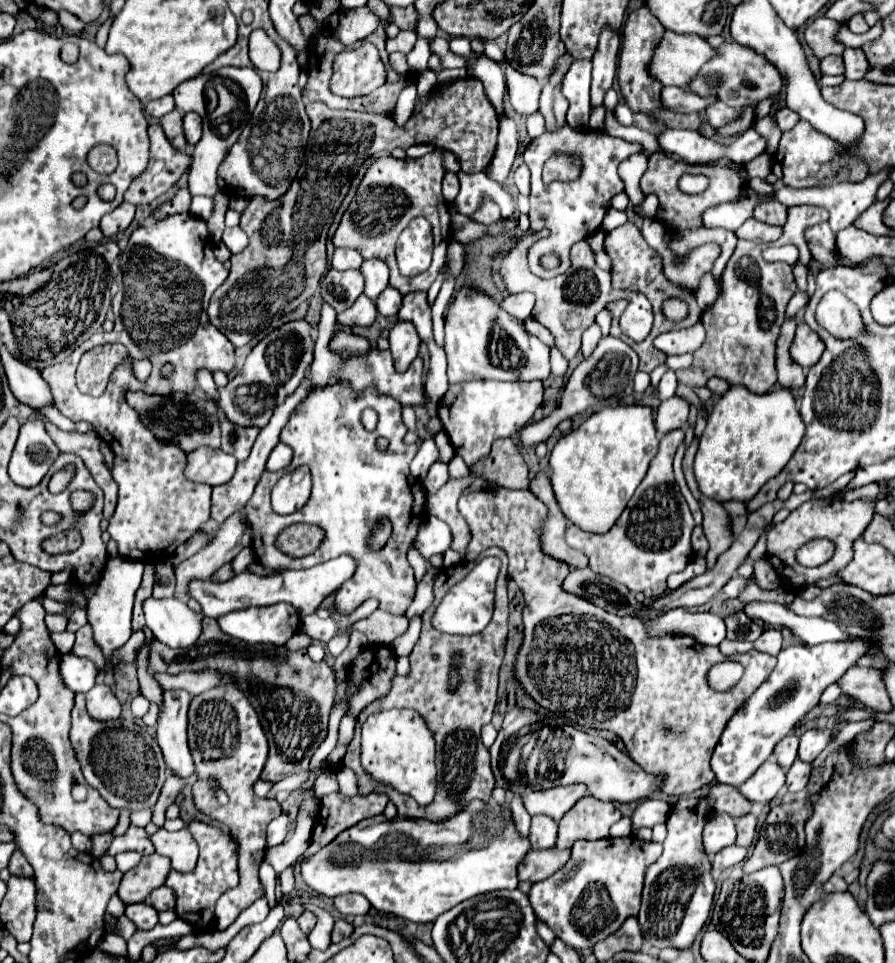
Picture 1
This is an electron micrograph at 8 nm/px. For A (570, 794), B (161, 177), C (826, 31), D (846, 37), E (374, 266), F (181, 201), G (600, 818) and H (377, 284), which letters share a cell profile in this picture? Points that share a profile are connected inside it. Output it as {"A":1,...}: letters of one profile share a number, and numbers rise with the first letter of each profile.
{"A":1,"B":2,"C":3,"D":4,"E":5,"F":6,"G":7,"H":5}

